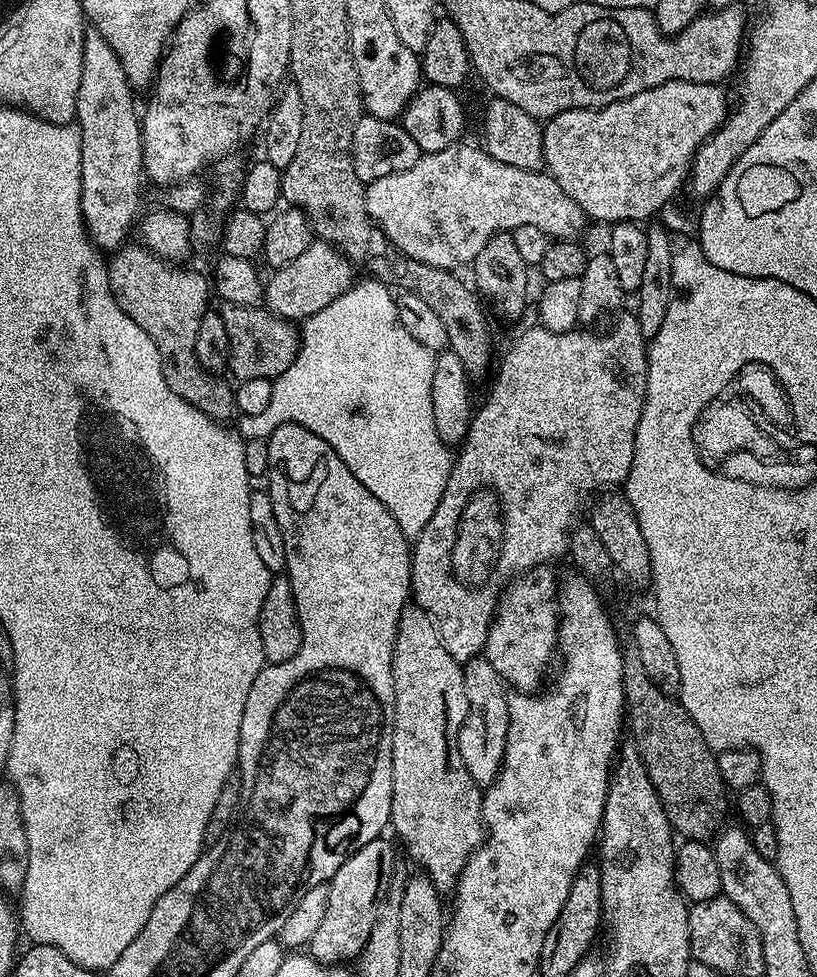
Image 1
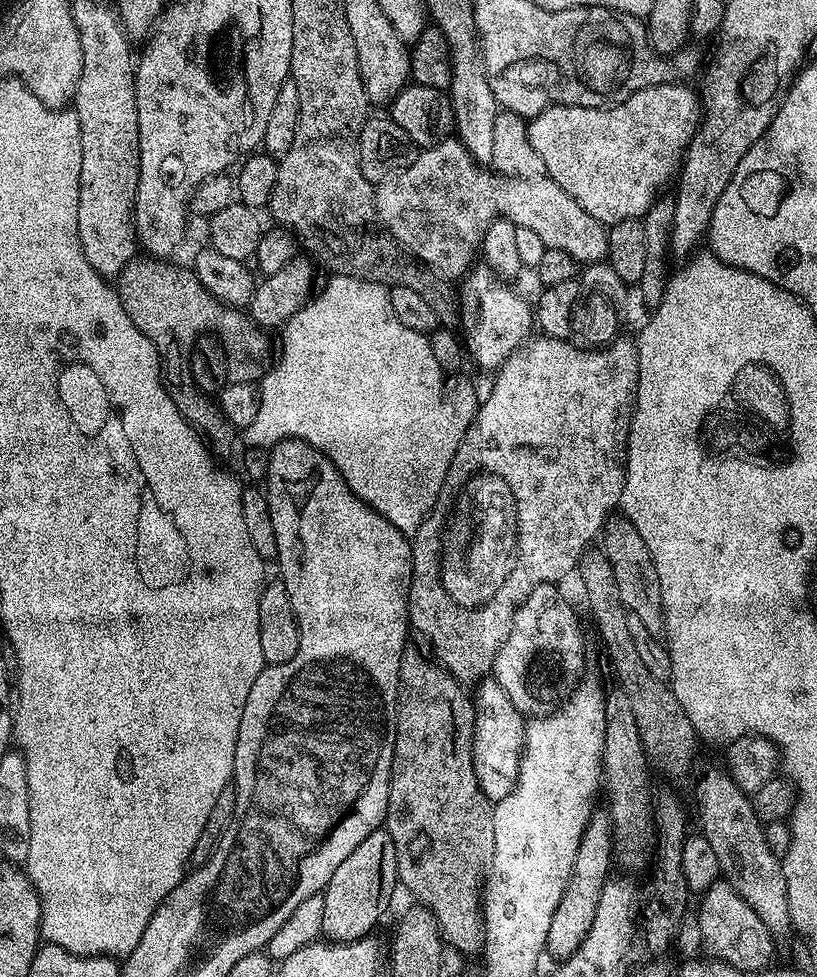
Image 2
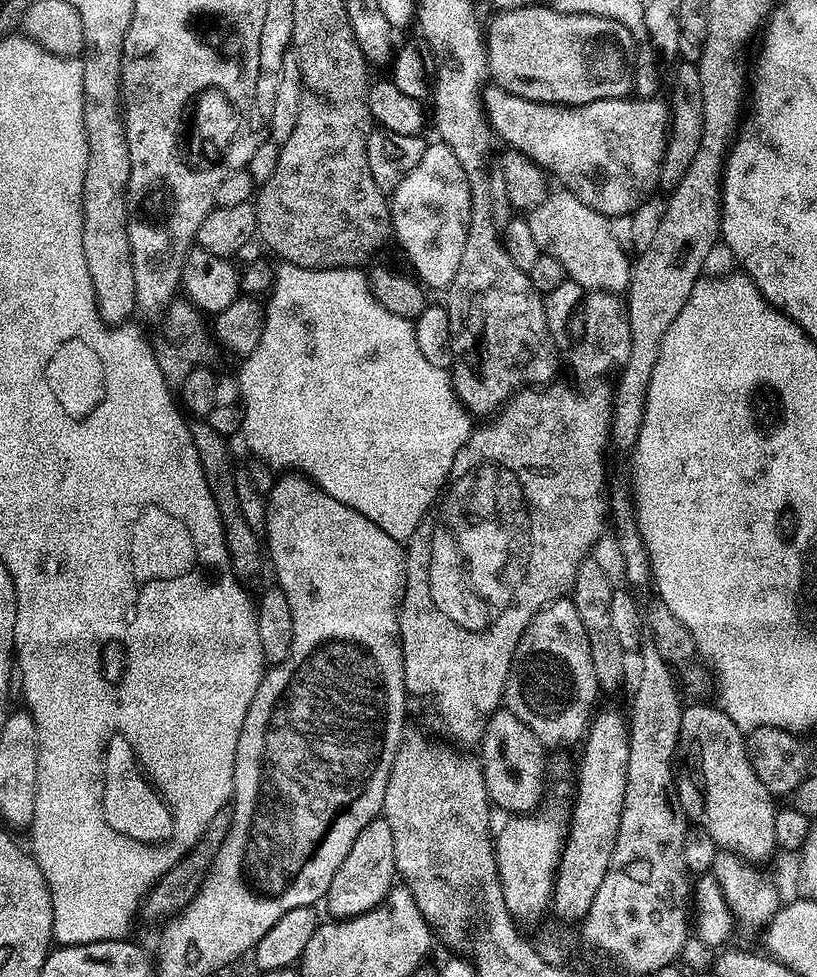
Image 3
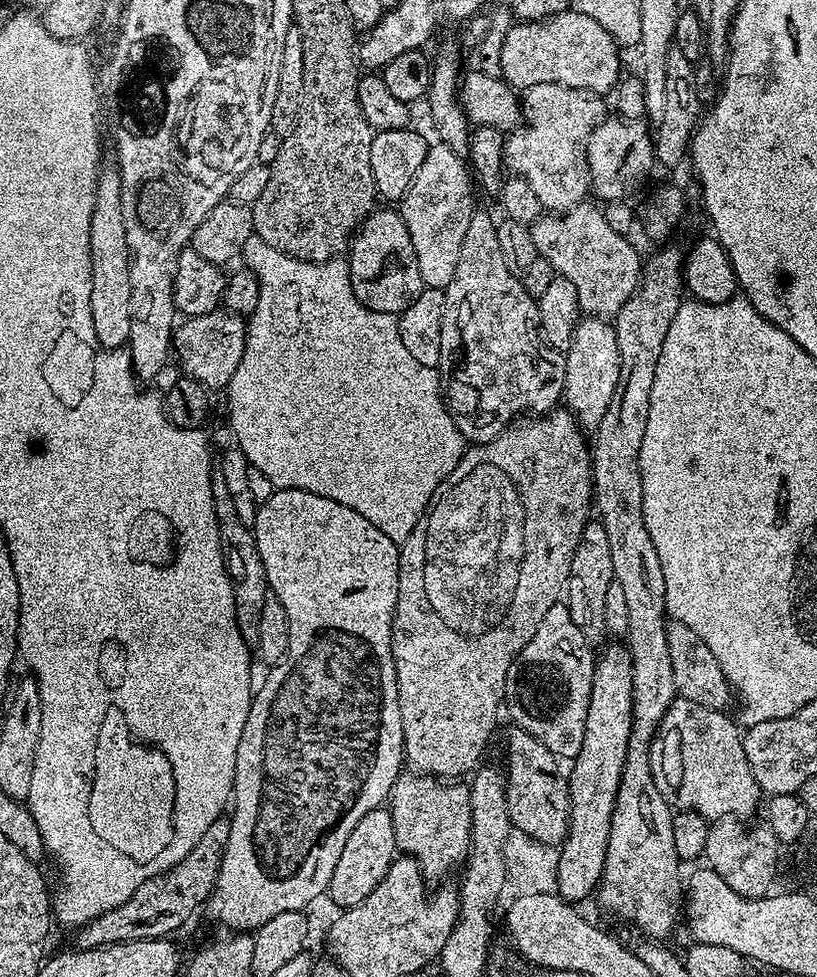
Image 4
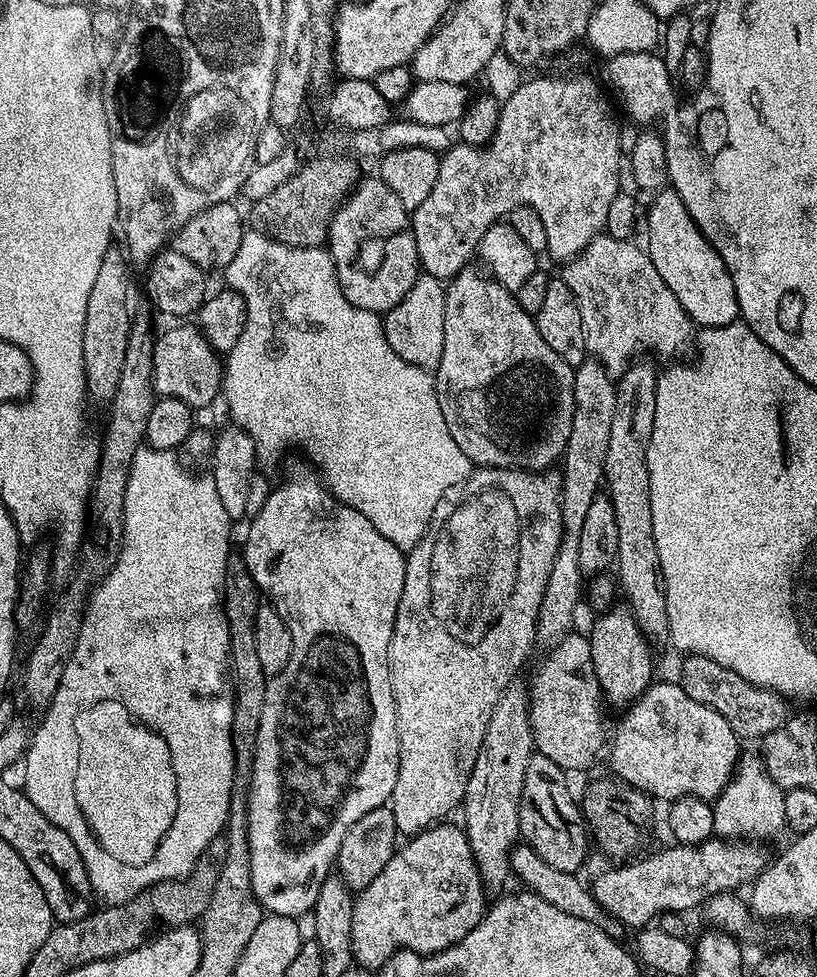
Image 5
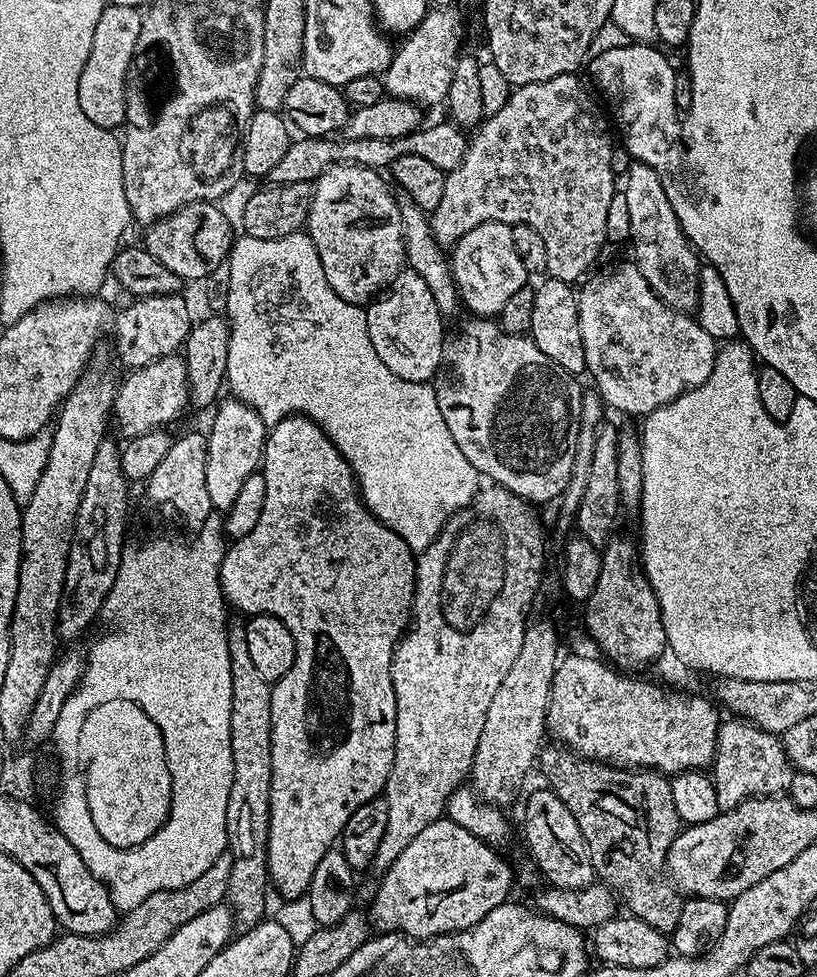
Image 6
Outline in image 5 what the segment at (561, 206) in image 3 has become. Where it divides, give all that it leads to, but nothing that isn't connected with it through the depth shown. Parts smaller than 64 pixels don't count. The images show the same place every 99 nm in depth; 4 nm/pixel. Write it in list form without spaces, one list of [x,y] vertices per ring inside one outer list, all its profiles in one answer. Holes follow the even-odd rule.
[[[599,234],[571,261],[570,267],[572,276],[570,275],[568,285],[576,295],[578,310],[582,310],[584,347],[587,355],[597,360],[609,376],[619,378],[641,354],[676,358],[679,357],[676,356],[679,352],[684,352],[687,348],[689,351],[694,340],[692,319],[684,313],[670,286],[662,282],[662,274],[654,270],[654,262],[650,262],[647,251],[641,245],[639,248],[632,240],[619,240],[607,234]]]

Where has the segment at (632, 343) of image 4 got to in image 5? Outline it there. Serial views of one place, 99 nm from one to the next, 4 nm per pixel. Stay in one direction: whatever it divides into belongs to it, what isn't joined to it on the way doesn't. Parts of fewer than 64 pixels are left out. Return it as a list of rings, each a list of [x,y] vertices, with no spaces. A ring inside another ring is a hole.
[[[648,358],[637,359],[615,381],[614,423],[610,425],[610,442],[606,445],[603,487],[614,506],[614,519],[618,525],[618,554],[614,572],[618,577],[619,591],[623,599],[624,596],[628,599],[626,607],[644,635],[649,641],[657,642],[668,635],[668,619],[662,566],[658,562],[658,546],[654,546],[654,518],[650,518],[648,447],[650,434],[654,430],[658,375],[658,368],[651,362]]]

